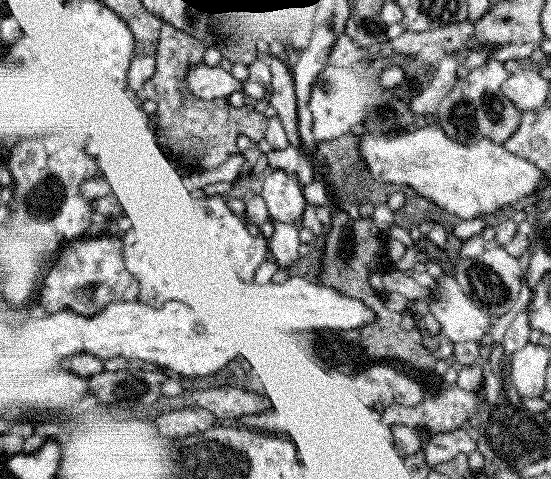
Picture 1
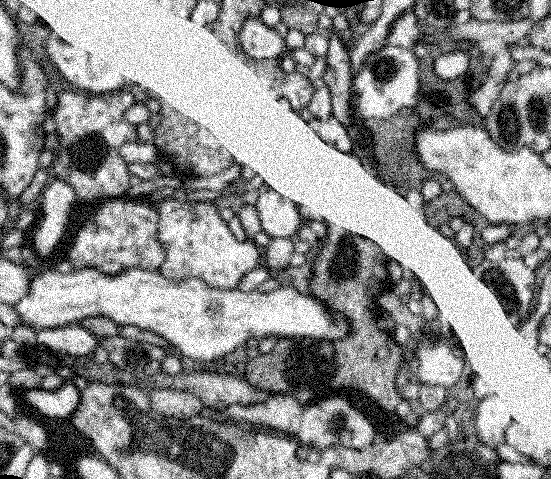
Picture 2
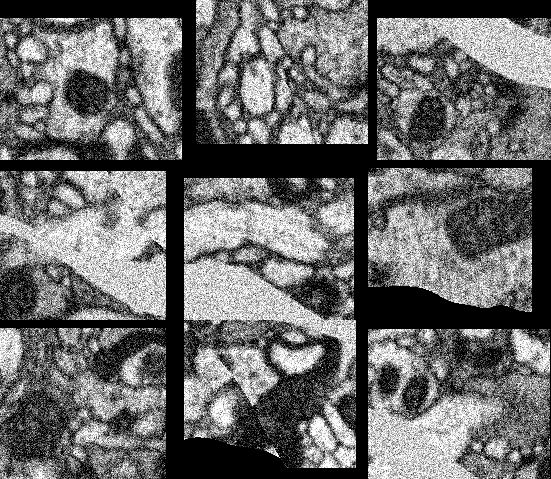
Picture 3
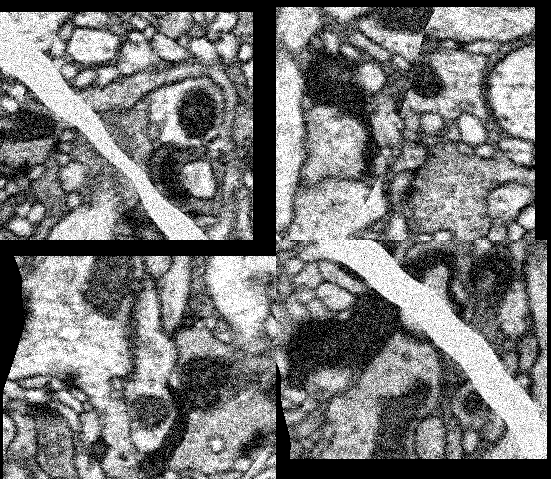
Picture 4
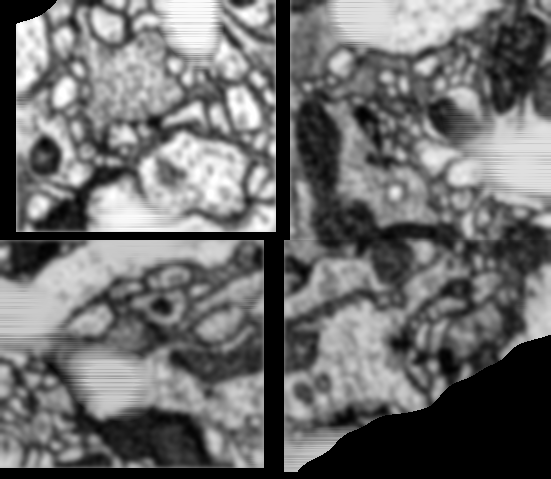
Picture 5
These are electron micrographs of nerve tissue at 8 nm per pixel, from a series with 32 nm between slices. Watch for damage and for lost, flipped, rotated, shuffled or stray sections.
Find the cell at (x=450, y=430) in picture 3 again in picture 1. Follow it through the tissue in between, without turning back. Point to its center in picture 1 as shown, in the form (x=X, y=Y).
(x=471, y=182)

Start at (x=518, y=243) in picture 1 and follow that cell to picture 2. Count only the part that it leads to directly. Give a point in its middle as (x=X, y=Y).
(x=536, y=259)

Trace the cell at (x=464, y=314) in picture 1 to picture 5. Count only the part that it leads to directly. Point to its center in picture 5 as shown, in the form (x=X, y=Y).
(x=468, y=172)

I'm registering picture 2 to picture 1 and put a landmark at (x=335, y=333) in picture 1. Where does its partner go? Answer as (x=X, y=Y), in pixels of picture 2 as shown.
(x=312, y=349)

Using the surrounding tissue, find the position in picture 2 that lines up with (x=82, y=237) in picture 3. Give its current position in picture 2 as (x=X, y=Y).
(x=242, y=320)

